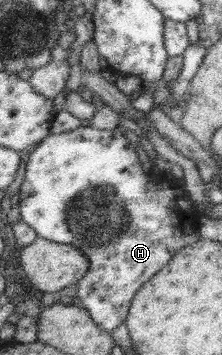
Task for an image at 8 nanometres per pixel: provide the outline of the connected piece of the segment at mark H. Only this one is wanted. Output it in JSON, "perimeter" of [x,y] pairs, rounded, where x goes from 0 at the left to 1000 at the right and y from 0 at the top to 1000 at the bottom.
{"perimeter":[[[369,355],[333,369],[297,375],[243,377],[216,383],[131,442],[122,459],[122,490],[113,513],[86,538],[95,555],[90,594],[104,606],[104,623],[126,628],[153,648],[207,673],[230,673],[261,685],[306,685],[356,693],[365,704],[405,727],[414,741],[410,761],[378,789],[356,800],[356,823],[347,834],[365,842],[374,865],[410,876],[414,893],[468,924],[468,932],[514,938],[523,921],[541,921],[563,910],[590,885],[590,865],[640,808],[712,769],[730,763],[788,724],[806,707],[829,704],[874,685],[914,679],[914,662],[901,637],[914,634],[914,608],[892,597],[887,572],[865,561],[860,546],[833,532],[811,530],[797,496],[779,504],[707,490],[703,482],[658,482],[658,470],[640,465],[640,448],[622,442],[613,414],[595,397],[595,383],[545,361],[523,363],[441,363],[428,358]]]}

